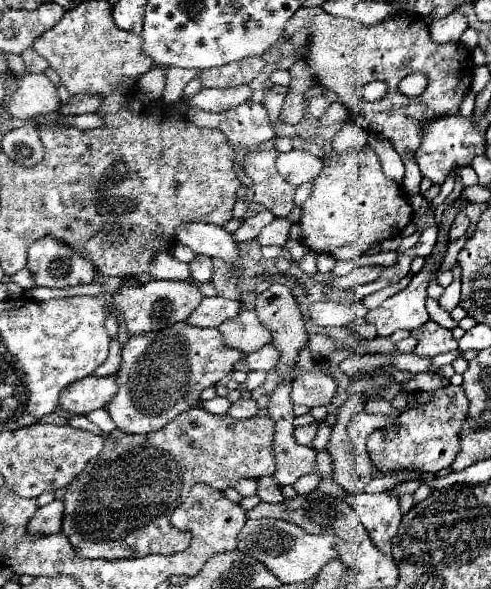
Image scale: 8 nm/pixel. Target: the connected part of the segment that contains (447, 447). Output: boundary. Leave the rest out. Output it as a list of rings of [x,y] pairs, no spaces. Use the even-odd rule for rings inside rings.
[[[446,387],[434,391],[434,399],[418,409],[406,411],[400,415],[400,429],[398,437],[392,441],[384,441],[382,431],[374,431],[368,437],[368,455],[372,463],[384,469],[422,469],[436,473],[452,465],[456,453],[460,451],[460,431],[464,419],[468,415],[468,399],[462,387]]]

